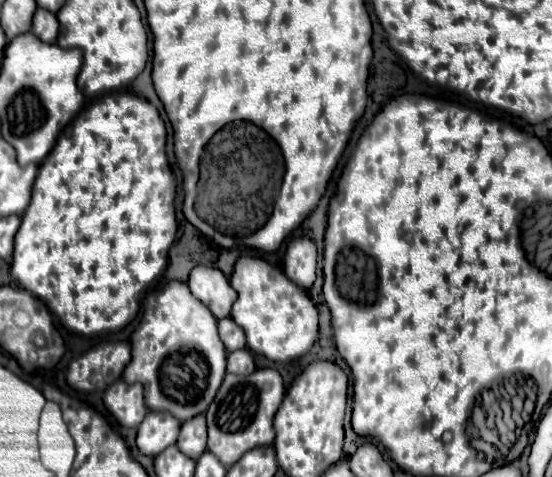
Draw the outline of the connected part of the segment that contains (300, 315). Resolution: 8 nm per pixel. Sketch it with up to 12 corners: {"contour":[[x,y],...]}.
{"contour":[[240,257],[232,319],[248,349],[302,357],[318,309],[278,267]]}

